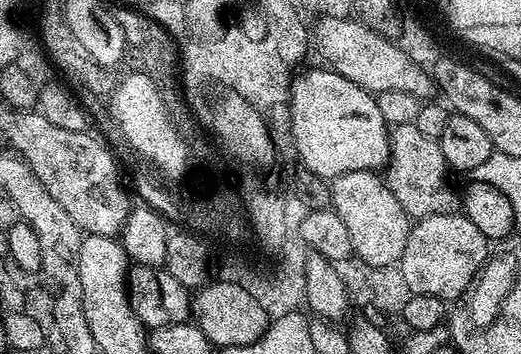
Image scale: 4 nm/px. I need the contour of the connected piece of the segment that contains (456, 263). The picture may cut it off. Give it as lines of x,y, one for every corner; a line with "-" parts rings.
462,212
449,215
429,215
418,218
407,236
405,251
400,255
397,266
412,293
433,295
445,303
454,302
479,275
480,269
489,260
489,242

